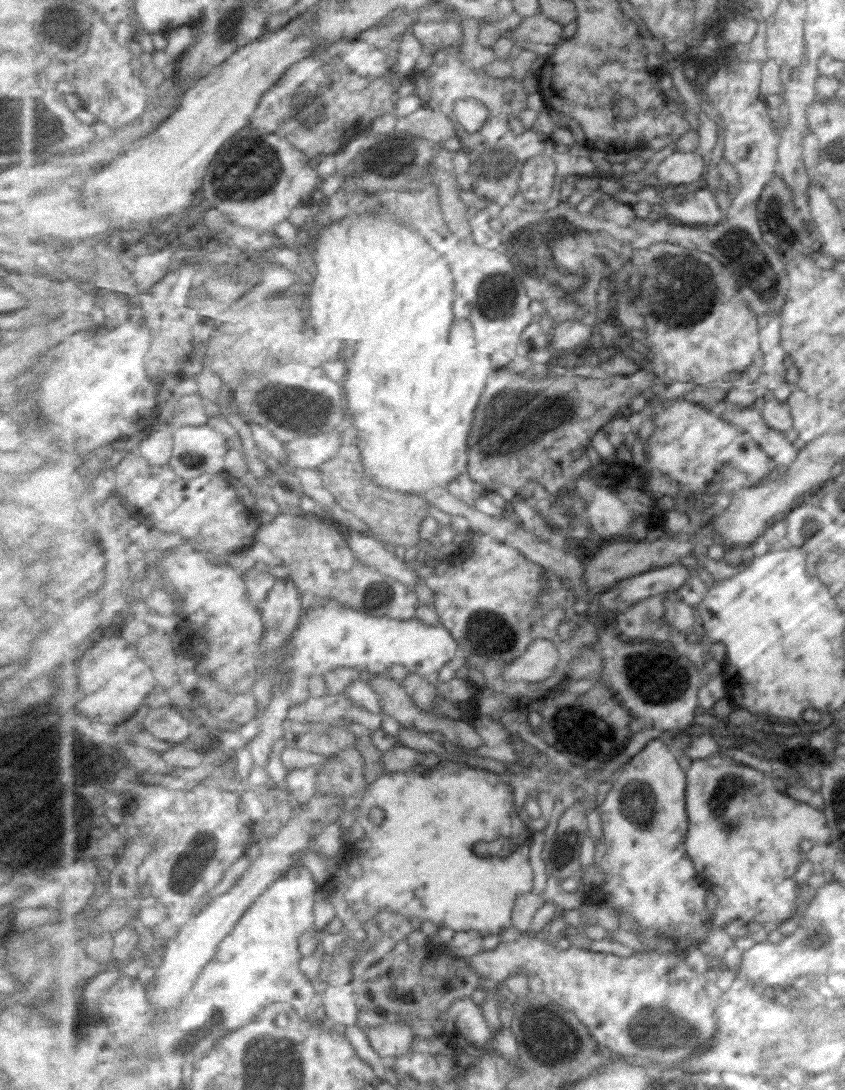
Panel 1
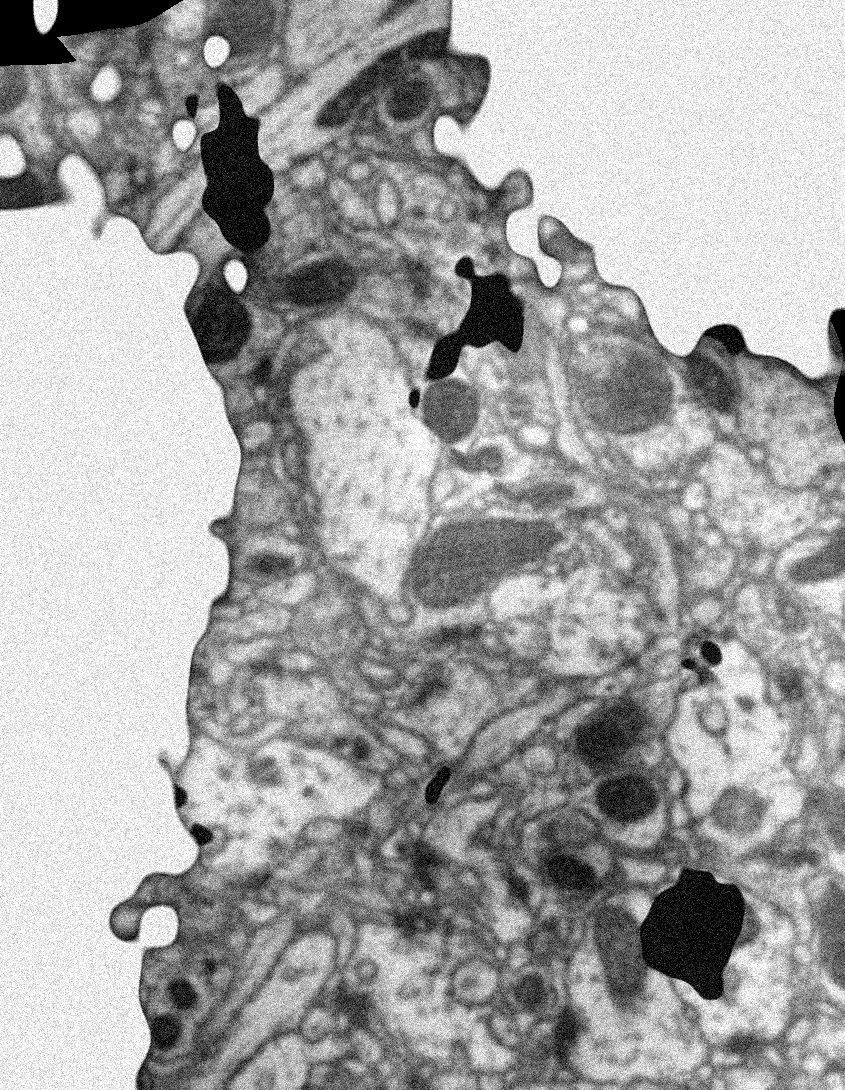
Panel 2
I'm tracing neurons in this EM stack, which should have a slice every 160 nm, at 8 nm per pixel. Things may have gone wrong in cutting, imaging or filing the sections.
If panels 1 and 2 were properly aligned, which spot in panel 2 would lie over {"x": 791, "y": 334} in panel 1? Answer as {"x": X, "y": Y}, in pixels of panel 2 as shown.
{"x": 745, "y": 424}

